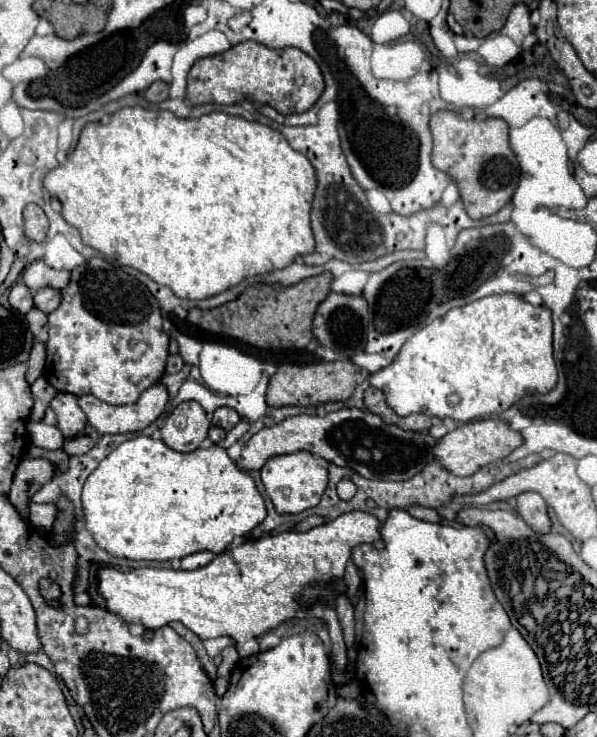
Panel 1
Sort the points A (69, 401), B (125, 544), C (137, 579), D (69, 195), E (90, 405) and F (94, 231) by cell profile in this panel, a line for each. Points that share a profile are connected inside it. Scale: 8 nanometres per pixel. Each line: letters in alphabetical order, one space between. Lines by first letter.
A
B
C
D F
E

